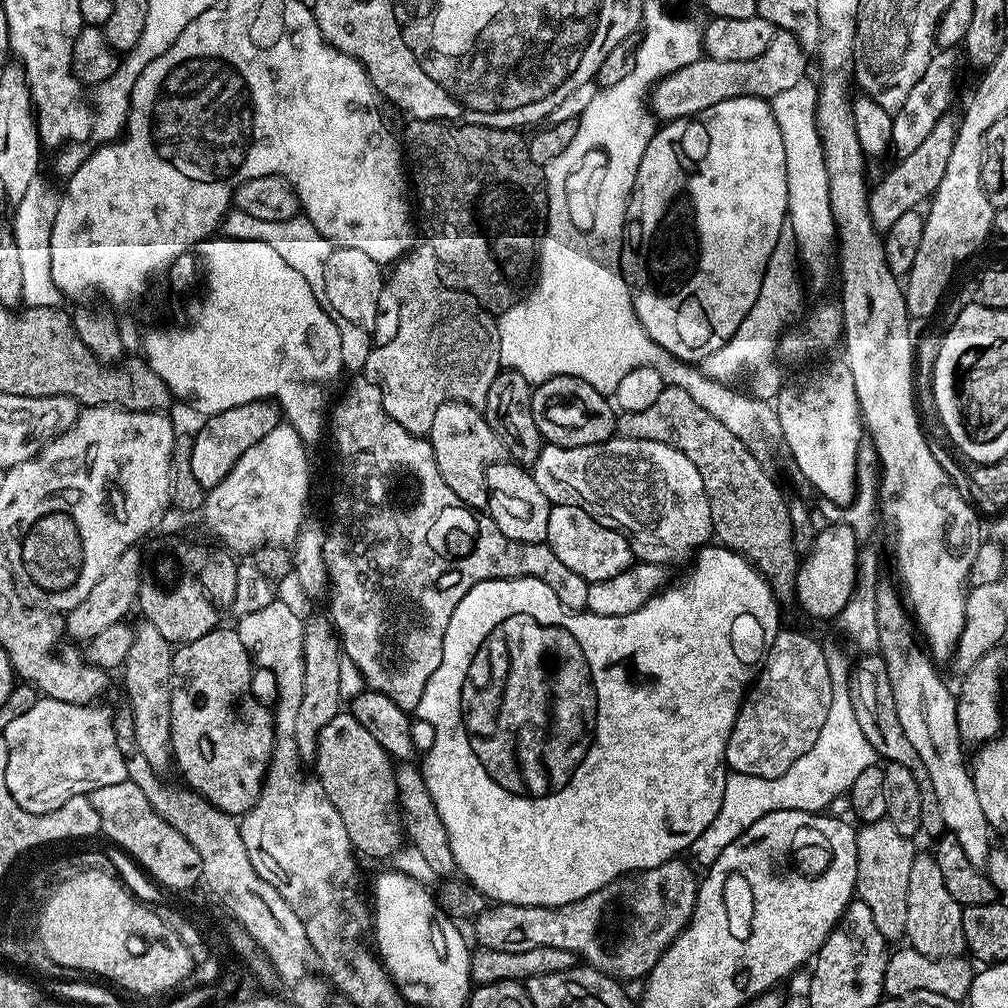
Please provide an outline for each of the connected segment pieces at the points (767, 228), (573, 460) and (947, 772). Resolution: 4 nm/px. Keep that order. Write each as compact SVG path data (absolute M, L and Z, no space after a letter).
M734 97L724 102L718 102L717 105L710 106L709 109L702 110L694 116L688 116L684 119L674 120L665 123L653 136L652 141L646 146L646 154L642 154L642 162L636 171L636 186L632 190L632 195L628 198L628 209L624 215L624 239L620 247L620 270L629 287L630 298L633 302L634 314L637 315L638 322L645 328L646 334L662 348L669 351L673 356L677 356L680 360L689 362L703 362L709 356L724 347L728 339L735 334L738 326L742 326L742 322L746 318L746 314L750 314L750 310L754 306L754 302L758 298L758 290L762 286L762 278L766 270L766 262L770 262L770 254L774 250L774 246L778 242L778 234L782 234L782 226L788 218L788 191L786 190L786 150L782 146L782 130L778 130L778 122L774 122L774 114L772 113L772 105L767 99L758 97Z
M613 438L594 446L573 448L545 443L535 460L531 461L530 471L542 494L549 498L555 497L556 484L561 484L566 491L577 496L573 497L583 507L607 518L633 541L645 540L648 544L657 544L672 552L692 554L713 539L710 502L706 498L706 486L702 486L702 474L698 474L698 466L694 466L694 462L686 458L686 454L674 450L674 446L669 444L643 438Z
M881 586L876 591L880 627L878 652L886 662L890 686L894 690L898 722L902 722L906 738L910 738L914 750L918 750L918 755L930 774L930 782L934 782L934 794L938 794L938 807L942 810L945 829L954 838L958 838L958 846L962 846L966 858L970 858L972 864L984 866L987 865L993 845L988 844L990 829L986 814L982 814L982 805L978 803L978 790L974 790L969 761L968 764L964 761L965 745L960 739L956 717L957 697L953 689L951 692L944 685L943 678L936 670L937 665L927 651L908 652L912 648L914 628L906 619L901 593L893 588Z

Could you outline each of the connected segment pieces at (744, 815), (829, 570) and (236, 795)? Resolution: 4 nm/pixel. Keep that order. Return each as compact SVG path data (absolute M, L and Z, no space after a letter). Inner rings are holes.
M829 651L828 669L832 683L832 701L830 702L830 714L826 714L826 726L822 726L822 731L818 733L818 742L814 742L814 746L810 746L810 750L806 750L806 754L802 754L802 758L798 758L798 762L794 762L794 766L790 766L790 770L786 770L786 774L782 774L778 778L767 780L764 777L738 774L734 771L729 771L725 775L722 806L718 810L714 822L710 822L710 826L706 826L706 830L702 830L702 834L698 834L698 838L690 849L690 856L693 856L691 859L697 865L700 863L701 866L707 866L714 863L718 854L722 854L722 850L726 850L726 846L730 846L730 842L734 842L750 826L754 826L754 822L758 822L758 818L762 818L766 814L778 810L823 813L825 810L831 809L834 801L847 793L854 778L858 778L858 774L862 774L862 770L866 770L871 764L877 763L878 753L874 750L874 746L870 746L870 742L866 742L866 734L862 734L862 726L858 726L858 718L854 718L854 705L850 702L847 686L850 660L847 660L840 652Z
M834 522L824 527L824 530L819 529L815 533L811 547L797 567L796 602L814 618L835 619L853 594L860 538L843 522Z
M218 626L210 634L202 634L202 638L194 638L194 642L179 645L172 654L172 674L174 687L172 690L172 705L170 706L170 734L172 735L172 754L175 767L180 767L184 775L183 783L191 788L193 792L206 797L215 808L222 810L226 815L233 818L243 817L245 812L258 802L260 791L264 785L264 776L268 773L268 764L272 760L272 750L276 746L276 729L274 727L274 716L260 704L247 704L248 695L252 692L252 668L254 661L249 656L246 646L242 646L242 638L238 638L235 627Z

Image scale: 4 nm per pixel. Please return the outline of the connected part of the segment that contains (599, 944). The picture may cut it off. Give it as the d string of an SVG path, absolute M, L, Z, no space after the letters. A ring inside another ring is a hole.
M680 858L667 860L662 866L647 868L645 872L620 876L609 882L605 888L594 890L594 894L586 894L586 898L578 902L570 902L557 908L493 903L474 921L476 944L481 948L500 951L533 950L542 946L558 947L579 953L579 959L587 967L596 968L607 976L613 976L615 980L643 981L648 971L658 962L658 958L662 958L664 951L674 942L674 938L678 938L678 934L688 925L696 905L698 876L692 873L691 863L683 864L682 861Z

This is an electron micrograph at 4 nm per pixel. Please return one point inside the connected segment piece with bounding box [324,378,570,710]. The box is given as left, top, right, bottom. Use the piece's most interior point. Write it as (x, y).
(403, 550)

